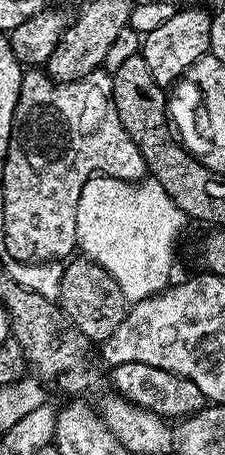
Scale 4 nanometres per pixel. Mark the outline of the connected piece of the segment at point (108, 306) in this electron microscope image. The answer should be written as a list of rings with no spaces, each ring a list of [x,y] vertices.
[[[88,258],[77,259],[70,259],[61,273],[60,308],[65,312],[68,323],[77,328],[85,336],[86,341],[108,341],[113,331],[125,321],[127,315],[125,295],[112,274],[103,266]]]

